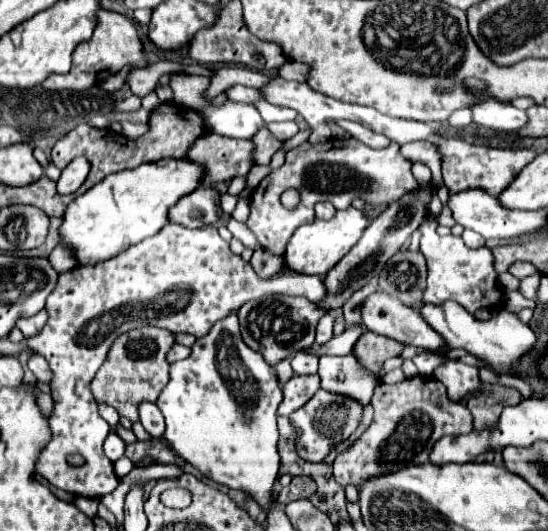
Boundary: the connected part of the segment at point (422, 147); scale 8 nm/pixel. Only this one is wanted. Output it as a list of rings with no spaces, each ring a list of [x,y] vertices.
[[[416,141],[416,143],[408,143],[402,147],[402,155],[410,161],[420,161],[424,165],[430,167],[432,171],[432,179],[434,183],[442,185],[442,173],[440,173],[440,153],[436,149],[436,145],[426,143],[426,141]]]

